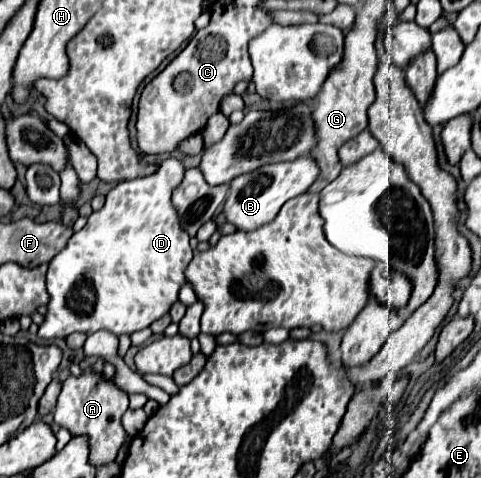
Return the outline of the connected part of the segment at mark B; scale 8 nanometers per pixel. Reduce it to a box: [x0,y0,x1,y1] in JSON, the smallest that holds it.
[222,157,318,231]

